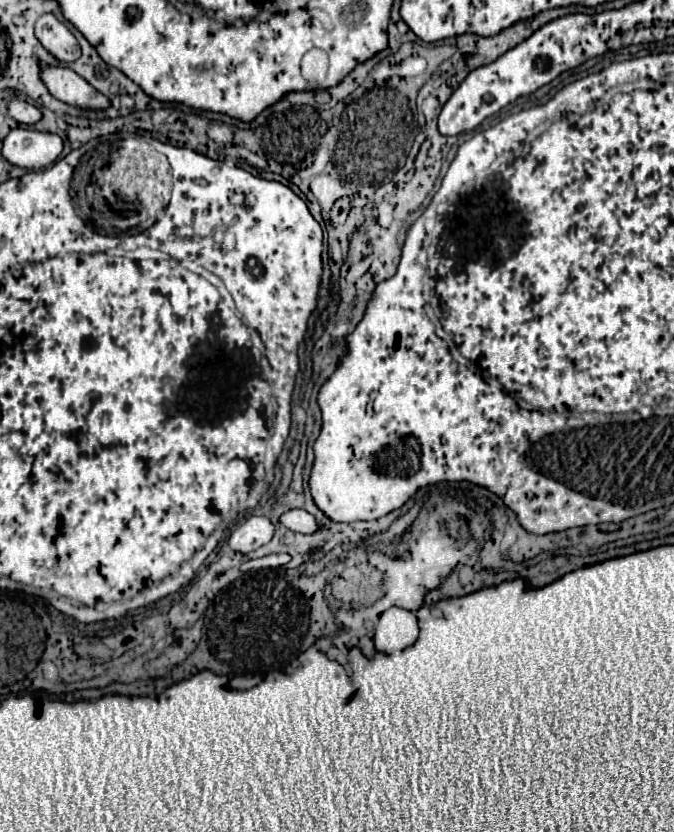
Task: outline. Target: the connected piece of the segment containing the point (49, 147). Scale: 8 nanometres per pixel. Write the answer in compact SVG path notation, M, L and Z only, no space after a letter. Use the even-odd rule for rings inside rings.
M17 127L3 141L5 159L23 169L49 167L57 161L61 151L63 139L59 135L31 127Z

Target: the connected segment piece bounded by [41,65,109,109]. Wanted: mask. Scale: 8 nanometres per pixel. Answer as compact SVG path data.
M41 65L41 79L51 91L53 97L83 107L83 109L105 109L109 101L99 95L85 79L81 79L75 71L65 67L65 73L61 67L49 67Z

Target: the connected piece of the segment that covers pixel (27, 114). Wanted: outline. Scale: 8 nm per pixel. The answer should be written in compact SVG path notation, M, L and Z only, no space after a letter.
M11 97L7 107L9 107L9 115L11 115L17 123L33 125L33 123L37 123L37 121L41 119L41 111L39 111L35 105L31 105L31 103L27 103L27 101L19 99L19 97Z

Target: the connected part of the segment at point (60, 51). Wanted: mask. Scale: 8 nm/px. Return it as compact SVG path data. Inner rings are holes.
M45 13L39 17L35 25L35 35L43 43L43 47L59 61L75 61L81 57L81 47L75 35L53 13Z

